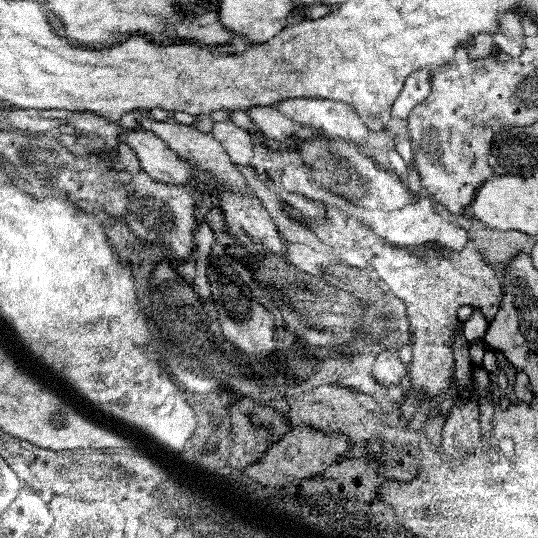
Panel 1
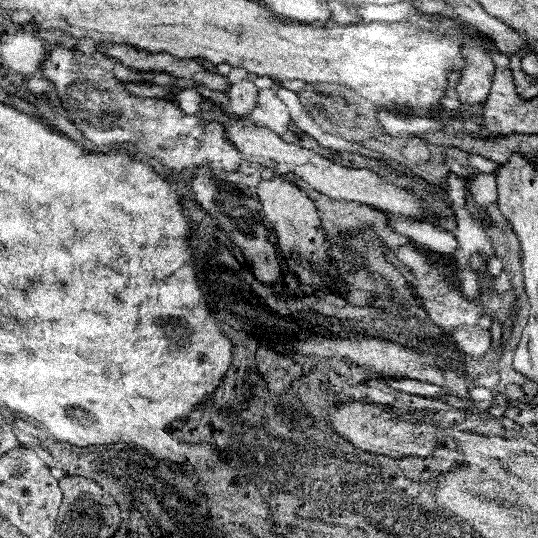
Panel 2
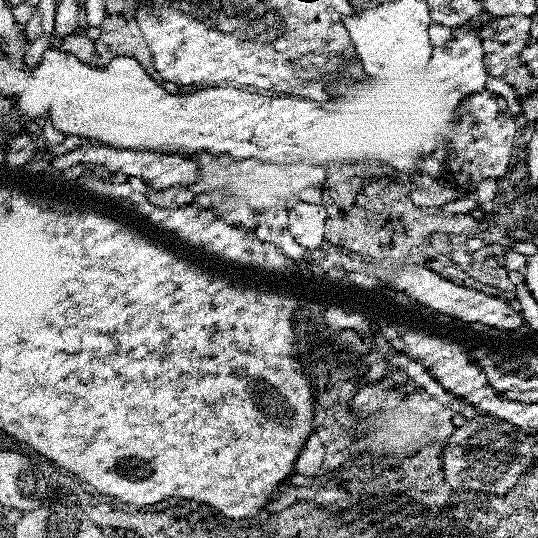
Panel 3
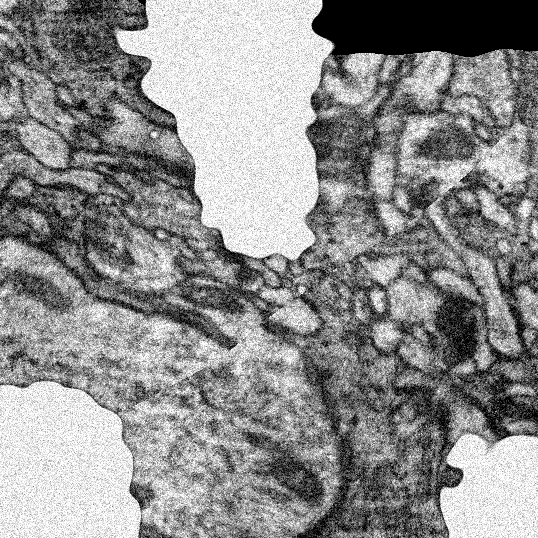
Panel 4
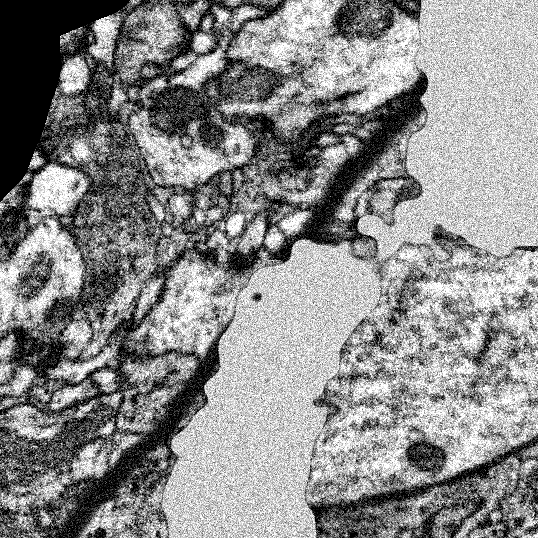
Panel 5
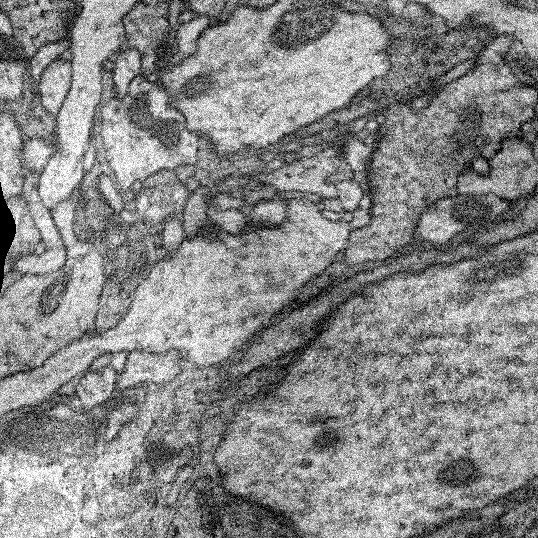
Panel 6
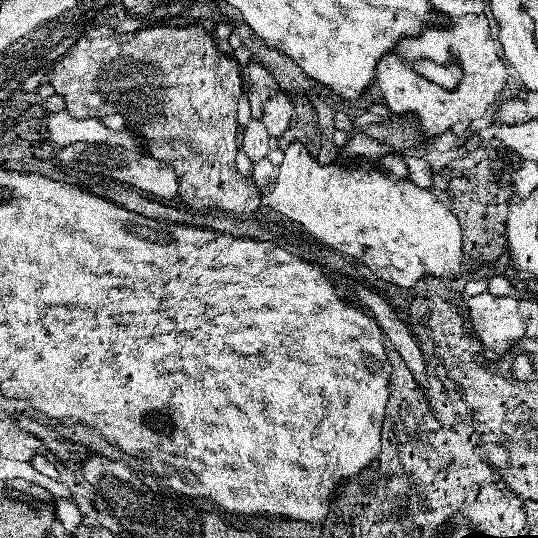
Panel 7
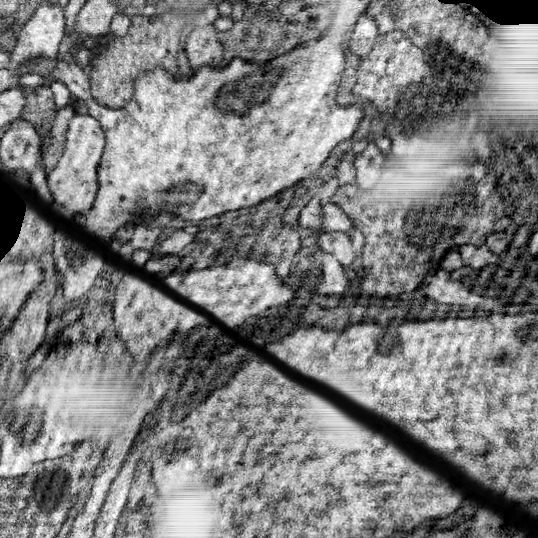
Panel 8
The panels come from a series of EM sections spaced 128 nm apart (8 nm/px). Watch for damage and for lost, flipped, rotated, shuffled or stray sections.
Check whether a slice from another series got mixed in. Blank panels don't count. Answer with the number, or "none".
none

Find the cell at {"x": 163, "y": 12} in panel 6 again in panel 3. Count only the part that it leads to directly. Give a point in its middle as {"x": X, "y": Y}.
{"x": 511, "y": 32}

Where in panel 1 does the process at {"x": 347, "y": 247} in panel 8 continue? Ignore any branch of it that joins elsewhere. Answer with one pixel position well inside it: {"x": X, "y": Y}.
{"x": 237, "y": 142}

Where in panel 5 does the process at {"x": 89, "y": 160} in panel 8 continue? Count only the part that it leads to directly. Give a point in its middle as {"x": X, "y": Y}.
{"x": 218, "y": 145}

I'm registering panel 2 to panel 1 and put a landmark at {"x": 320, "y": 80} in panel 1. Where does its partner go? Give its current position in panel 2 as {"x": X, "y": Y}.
{"x": 355, "y": 73}

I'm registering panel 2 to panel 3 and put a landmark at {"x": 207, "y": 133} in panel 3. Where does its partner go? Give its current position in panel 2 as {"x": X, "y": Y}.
{"x": 194, "y": 29}

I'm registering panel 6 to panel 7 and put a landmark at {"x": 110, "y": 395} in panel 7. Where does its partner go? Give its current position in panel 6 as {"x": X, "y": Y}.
{"x": 490, "y": 445}

